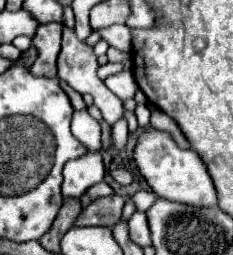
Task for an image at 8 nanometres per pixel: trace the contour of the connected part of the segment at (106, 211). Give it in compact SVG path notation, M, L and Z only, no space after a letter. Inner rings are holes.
M116 194L98 198L80 212L74 226L108 226L108 228L112 228L116 224L116 220L120 220L120 216L122 216L122 206L124 206L124 198L120 198Z

